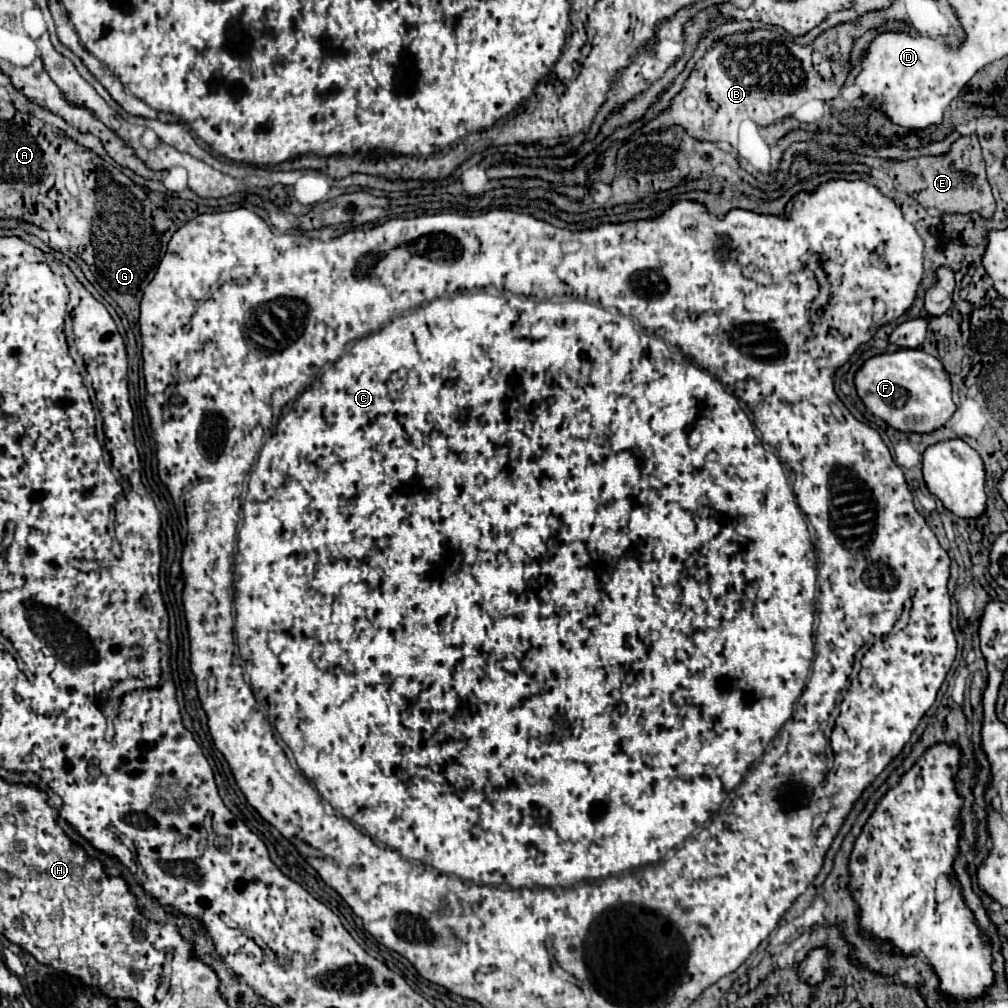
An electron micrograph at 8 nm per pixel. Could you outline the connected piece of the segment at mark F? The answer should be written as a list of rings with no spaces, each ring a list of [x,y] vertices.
[[[899,349],[869,359],[855,375],[855,385],[865,407],[893,429],[905,433],[931,433],[955,413],[949,373],[941,361],[921,349]]]

